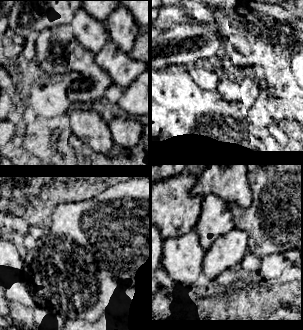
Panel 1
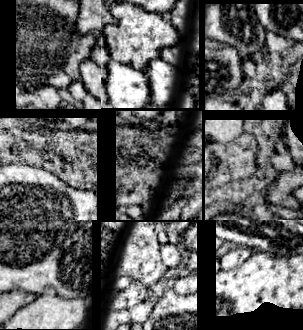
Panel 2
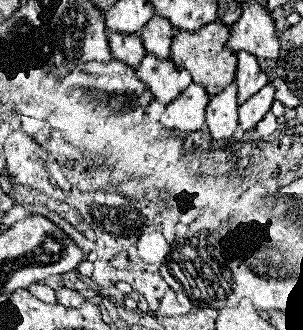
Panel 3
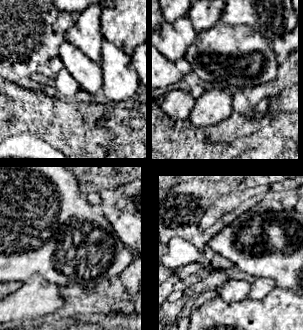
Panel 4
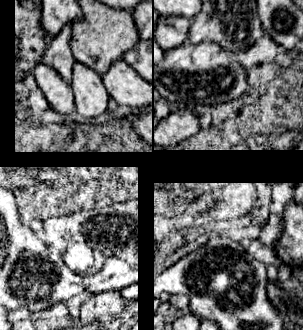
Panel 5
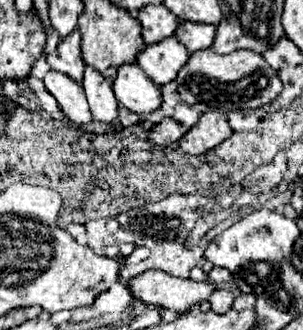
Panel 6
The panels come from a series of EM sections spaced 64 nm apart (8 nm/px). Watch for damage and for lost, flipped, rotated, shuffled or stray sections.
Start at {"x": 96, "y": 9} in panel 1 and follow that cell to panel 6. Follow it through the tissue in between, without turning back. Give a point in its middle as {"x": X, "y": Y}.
{"x": 191, "y": 2}

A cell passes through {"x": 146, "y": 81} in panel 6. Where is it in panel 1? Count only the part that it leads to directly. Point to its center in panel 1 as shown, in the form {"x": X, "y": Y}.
{"x": 142, "y": 98}

